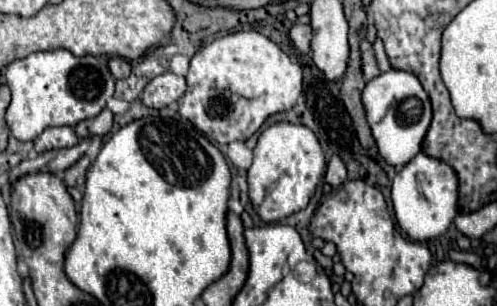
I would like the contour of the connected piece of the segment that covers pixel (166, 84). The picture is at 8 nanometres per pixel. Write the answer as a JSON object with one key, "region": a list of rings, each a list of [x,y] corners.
{"region":[[[165,72],[161,76],[155,76],[143,90],[141,102],[147,108],[165,108],[177,98],[181,98],[185,92],[185,78],[175,76],[171,72]]]}

